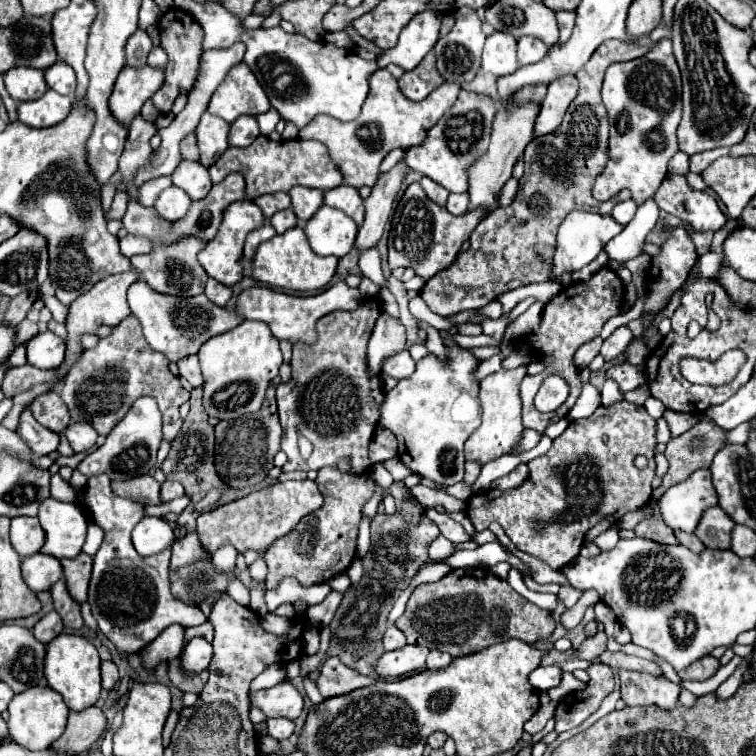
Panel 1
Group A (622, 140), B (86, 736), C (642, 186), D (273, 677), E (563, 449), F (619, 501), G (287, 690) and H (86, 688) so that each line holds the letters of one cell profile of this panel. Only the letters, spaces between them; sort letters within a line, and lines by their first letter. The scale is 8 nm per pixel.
A C
B
D
E F
G
H

